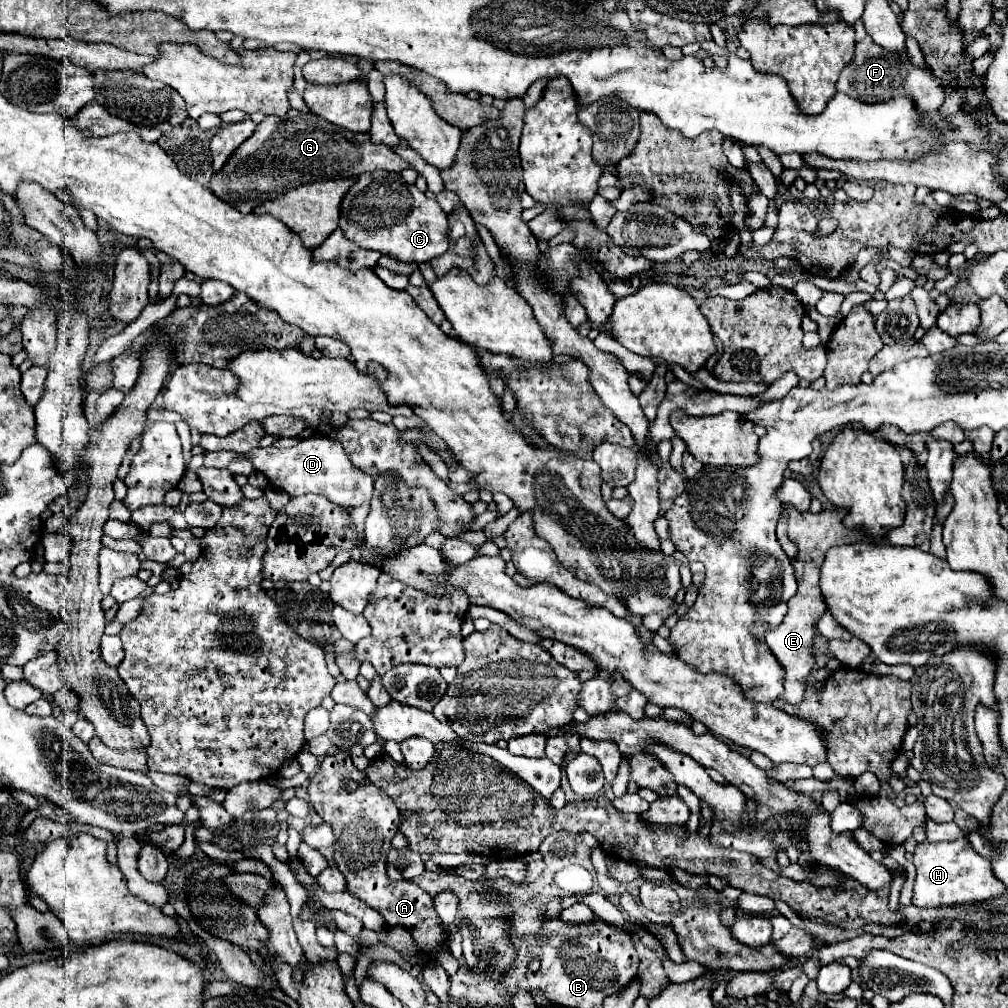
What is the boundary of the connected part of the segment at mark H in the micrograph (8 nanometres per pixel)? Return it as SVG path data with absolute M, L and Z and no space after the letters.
M958 837L954 841L922 841L914 851L916 881L912 905L916 907L954 907L954 905L974 905L984 903L1006 893L1002 881L992 875L990 861L978 855L968 837Z

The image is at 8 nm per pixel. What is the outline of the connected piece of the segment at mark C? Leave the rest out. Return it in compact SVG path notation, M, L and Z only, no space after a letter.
M372 173L358 175L354 187L348 189L340 205L338 229L362 249L372 249L408 263L430 261L448 249L448 215L442 207L414 185L400 181L374 183Z

